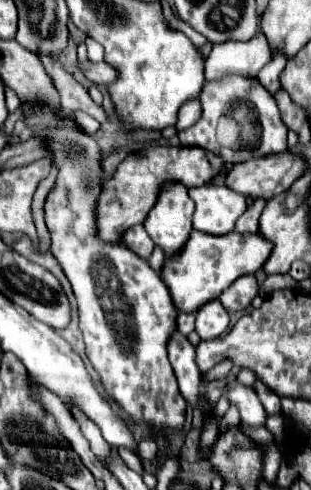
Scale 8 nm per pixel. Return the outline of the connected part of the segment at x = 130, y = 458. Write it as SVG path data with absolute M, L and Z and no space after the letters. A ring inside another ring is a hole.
M119 449L117 453L119 453L119 457L127 463L129 469L133 469L135 473L143 473L143 465L141 465L141 461L139 461L139 457L137 457L135 453L131 453L131 451L127 451L127 449Z

